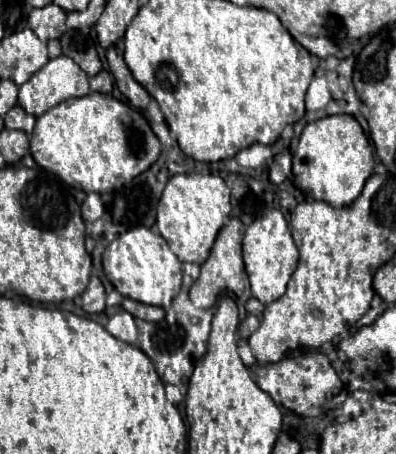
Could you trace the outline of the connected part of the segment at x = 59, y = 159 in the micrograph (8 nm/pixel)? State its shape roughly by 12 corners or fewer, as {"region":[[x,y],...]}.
{"region":[[101,92],[41,114],[31,156],[105,194],[161,142],[143,112]]}

